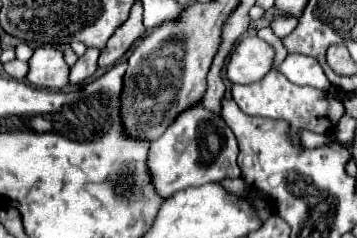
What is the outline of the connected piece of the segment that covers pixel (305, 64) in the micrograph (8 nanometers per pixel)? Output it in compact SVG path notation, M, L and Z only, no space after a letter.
M288 54L286 60L278 68L292 84L298 86L314 86L318 90L330 90L330 82L324 76L318 60L302 54Z

